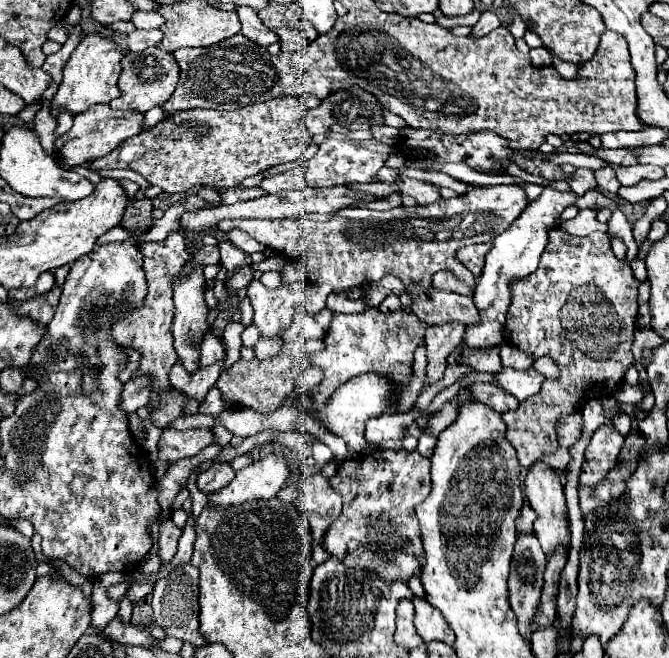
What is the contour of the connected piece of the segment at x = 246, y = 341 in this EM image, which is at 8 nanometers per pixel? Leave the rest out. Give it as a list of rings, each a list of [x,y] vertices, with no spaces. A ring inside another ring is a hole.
[[[254,323],[249,325],[243,331],[241,338],[243,338],[243,346],[253,348],[258,341],[258,337],[260,337],[260,333],[258,333],[258,328]]]

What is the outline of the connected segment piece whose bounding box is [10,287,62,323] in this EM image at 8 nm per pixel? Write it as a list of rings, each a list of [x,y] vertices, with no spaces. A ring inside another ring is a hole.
[[[52,287],[48,293],[44,293],[40,297],[32,297],[28,301],[10,301],[10,303],[16,309],[16,313],[28,315],[30,319],[40,321],[40,323],[48,323],[56,313],[60,293],[62,293],[60,287]]]

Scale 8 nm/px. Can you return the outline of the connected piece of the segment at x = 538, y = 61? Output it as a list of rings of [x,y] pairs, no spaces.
[[[544,47],[531,49],[529,52],[532,65],[535,67],[552,66],[551,55]]]

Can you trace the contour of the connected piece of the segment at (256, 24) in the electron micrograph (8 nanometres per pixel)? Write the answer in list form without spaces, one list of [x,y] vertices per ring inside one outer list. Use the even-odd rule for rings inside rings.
[[[238,7],[236,13],[238,13],[240,23],[242,23],[240,33],[246,35],[250,41],[254,41],[254,43],[258,43],[262,47],[268,47],[268,45],[280,41],[276,37],[276,33],[272,33],[270,29],[264,29],[264,23],[260,21],[260,17],[256,15],[254,9],[250,9],[250,7]]]

